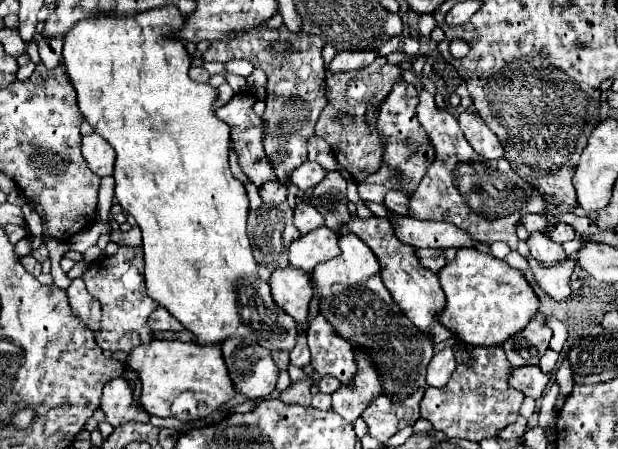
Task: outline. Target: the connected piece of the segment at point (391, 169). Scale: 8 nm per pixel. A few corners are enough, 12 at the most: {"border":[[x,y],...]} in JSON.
{"border":[[404,80],[380,104],[384,164],[362,200],[392,188],[412,196],[436,158],[416,120],[418,92]]}

